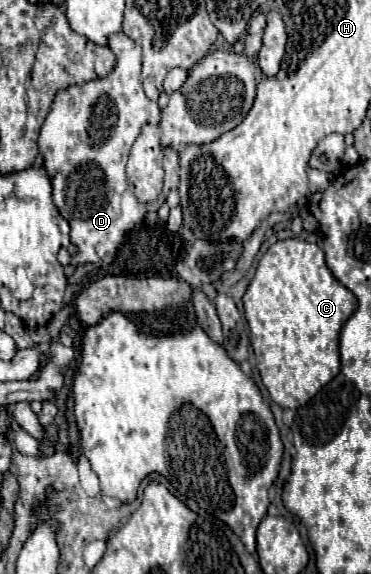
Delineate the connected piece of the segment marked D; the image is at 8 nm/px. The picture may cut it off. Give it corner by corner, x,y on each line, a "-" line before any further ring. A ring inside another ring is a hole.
125,33
111,35
109,47
117,55
113,73
105,79
59,91
37,141
43,169
53,185
53,203
71,227
71,243
79,247
77,255
59,253
59,261
73,267
85,263
111,265
125,235
149,211
157,211
167,193
179,185
179,155
173,149
165,149
165,189
161,197
151,205
143,205
131,195
125,179
129,149
143,123
159,123
161,109
143,93
141,47

